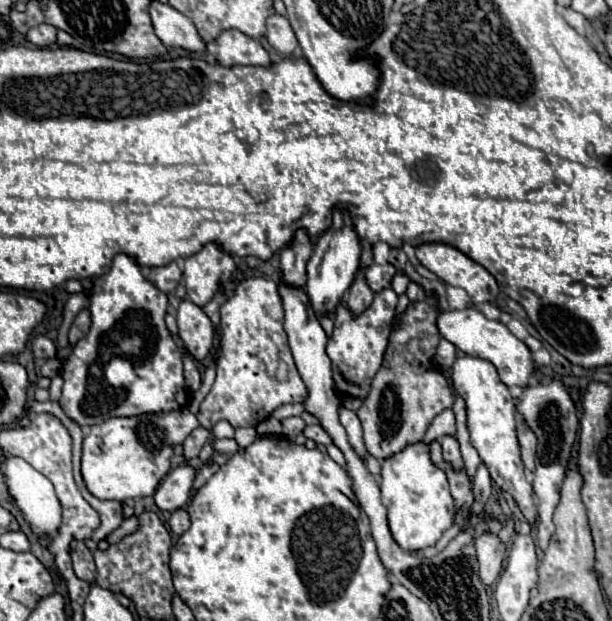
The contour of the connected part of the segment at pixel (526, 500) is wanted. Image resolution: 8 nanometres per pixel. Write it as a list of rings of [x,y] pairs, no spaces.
[[[460,356],[452,366],[452,382],[454,382],[454,390],[466,400],[468,430],[470,430],[472,446],[478,450],[482,462],[490,470],[492,480],[504,492],[512,494],[520,510],[536,510],[534,490],[526,478],[526,468],[522,464],[520,446],[516,438],[516,420],[514,420],[516,404],[514,404],[514,398],[510,396],[508,386],[500,382],[494,364],[482,358]]]

